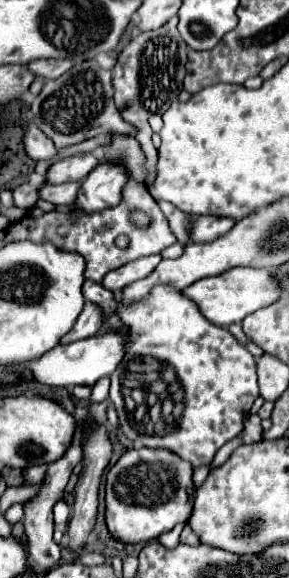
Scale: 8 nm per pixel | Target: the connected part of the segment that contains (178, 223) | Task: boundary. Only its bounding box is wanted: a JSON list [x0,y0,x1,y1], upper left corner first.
[158,201,188,245]

